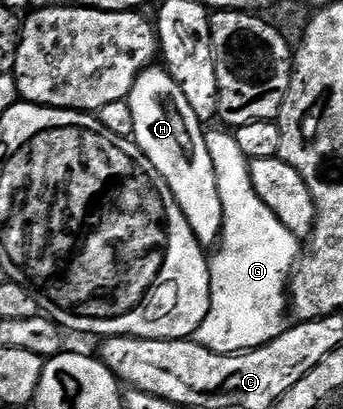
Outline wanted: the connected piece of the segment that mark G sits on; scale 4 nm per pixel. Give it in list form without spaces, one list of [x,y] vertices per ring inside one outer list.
[[[209,130],[205,134],[217,171],[225,222],[219,237],[221,249],[209,260],[207,318],[203,318],[195,339],[212,352],[249,352],[286,330],[287,289],[299,259],[299,240],[255,194],[249,181],[249,161],[239,150],[236,135],[225,132]]]

